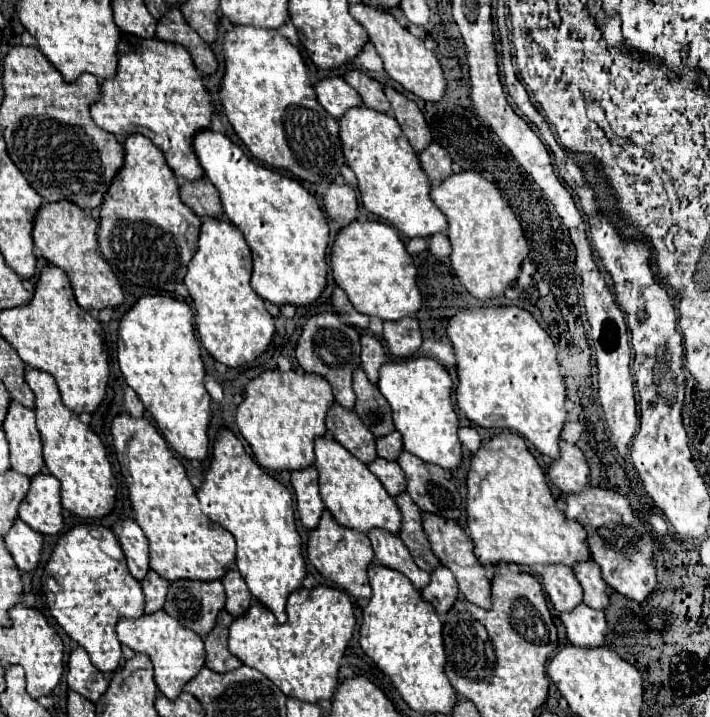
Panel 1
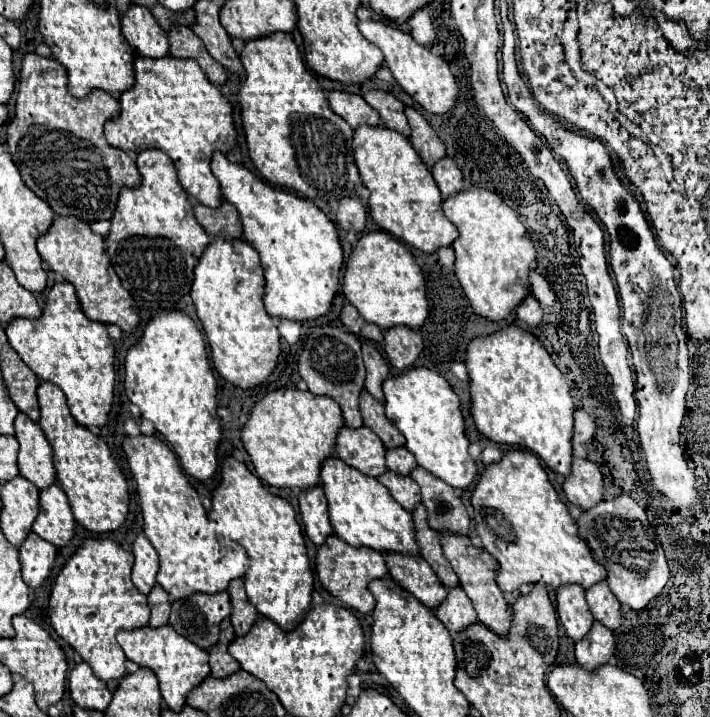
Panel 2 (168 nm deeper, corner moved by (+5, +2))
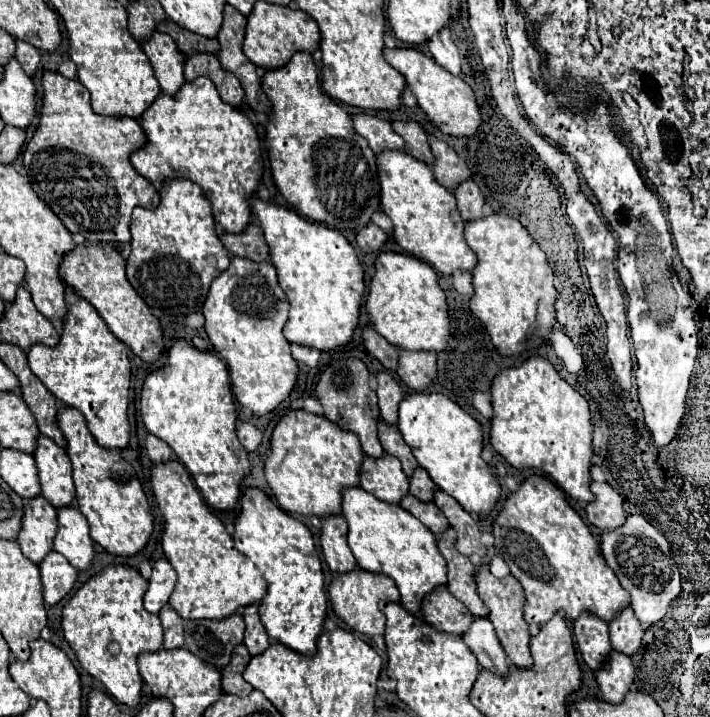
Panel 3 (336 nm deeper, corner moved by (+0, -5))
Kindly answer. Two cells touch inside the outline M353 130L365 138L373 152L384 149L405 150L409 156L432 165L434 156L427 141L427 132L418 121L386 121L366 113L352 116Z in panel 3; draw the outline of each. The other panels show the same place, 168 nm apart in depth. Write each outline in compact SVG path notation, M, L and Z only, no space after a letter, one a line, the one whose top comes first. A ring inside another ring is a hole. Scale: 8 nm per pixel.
M366 113L352 116L352 122L353 130L361 135L361 138L365 138L376 154L384 149L405 149L405 140L393 131L391 122Z
M393 121L391 127L405 140L405 151L409 156L432 165L434 156L427 141L427 132L418 121Z

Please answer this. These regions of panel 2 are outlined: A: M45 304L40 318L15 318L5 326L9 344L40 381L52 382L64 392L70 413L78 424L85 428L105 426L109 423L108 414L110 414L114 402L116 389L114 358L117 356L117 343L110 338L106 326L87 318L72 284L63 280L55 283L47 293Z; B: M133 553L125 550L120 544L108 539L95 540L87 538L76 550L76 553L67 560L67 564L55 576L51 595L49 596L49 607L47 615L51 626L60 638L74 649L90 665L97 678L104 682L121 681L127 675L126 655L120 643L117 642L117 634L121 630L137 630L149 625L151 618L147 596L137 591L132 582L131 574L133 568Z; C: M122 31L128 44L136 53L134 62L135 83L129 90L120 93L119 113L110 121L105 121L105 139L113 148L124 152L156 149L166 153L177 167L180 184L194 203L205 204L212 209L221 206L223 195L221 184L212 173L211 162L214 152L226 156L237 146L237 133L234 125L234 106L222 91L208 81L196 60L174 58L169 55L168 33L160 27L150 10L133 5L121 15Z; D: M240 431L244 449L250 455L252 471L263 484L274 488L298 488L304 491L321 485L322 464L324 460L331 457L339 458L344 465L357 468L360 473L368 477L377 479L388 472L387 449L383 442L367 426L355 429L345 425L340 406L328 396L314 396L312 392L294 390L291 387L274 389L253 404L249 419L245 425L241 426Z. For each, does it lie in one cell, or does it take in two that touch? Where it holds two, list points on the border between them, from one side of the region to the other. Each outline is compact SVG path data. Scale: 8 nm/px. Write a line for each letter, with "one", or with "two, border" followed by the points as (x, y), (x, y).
A: one
B: one
C: two, border (168, 55), (159, 58), (136, 56)
D: two, border (345, 425), (337, 433), (334, 448), (335, 456)

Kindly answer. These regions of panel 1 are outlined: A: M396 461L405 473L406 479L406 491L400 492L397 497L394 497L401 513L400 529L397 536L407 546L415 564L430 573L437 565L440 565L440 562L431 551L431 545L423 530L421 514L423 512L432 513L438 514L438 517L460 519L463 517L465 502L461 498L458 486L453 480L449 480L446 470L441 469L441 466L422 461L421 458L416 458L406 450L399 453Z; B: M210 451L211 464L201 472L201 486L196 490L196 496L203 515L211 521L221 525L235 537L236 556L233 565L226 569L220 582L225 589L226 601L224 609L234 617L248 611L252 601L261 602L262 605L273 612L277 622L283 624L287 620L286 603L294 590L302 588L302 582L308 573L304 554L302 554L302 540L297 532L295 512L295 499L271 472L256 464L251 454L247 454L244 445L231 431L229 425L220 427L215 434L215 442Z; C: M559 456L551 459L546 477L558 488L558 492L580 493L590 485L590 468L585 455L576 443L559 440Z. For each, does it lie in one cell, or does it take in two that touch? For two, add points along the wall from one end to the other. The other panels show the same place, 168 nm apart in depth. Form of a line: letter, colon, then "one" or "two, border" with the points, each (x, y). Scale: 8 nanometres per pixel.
A: two, border (406, 490), (406, 493), (422, 512)
B: two, border (232, 565), (237, 569), (249, 592), (255, 599)
C: one

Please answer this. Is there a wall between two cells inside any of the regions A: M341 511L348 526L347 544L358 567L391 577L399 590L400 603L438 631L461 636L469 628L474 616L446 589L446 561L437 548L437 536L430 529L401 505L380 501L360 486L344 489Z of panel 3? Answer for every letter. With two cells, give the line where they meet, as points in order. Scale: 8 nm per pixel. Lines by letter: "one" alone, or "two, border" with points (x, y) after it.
A: two, border (445, 585), (434, 586), (420, 600), (419, 609), (422, 615)

